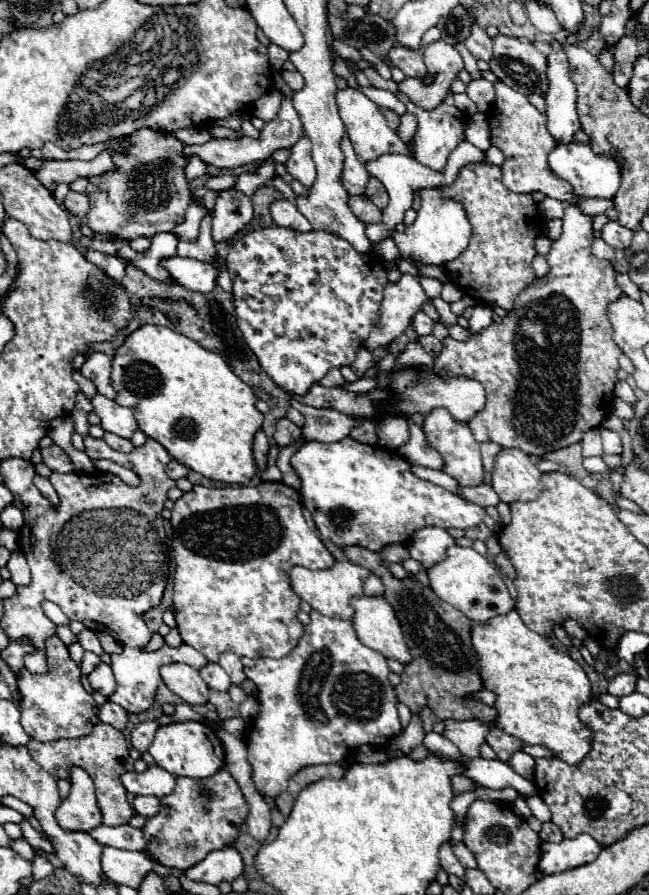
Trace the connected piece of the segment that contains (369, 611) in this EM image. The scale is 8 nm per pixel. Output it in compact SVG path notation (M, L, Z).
M363 596L363 598L353 598L351 606L355 610L353 628L361 644L383 654L385 658L393 658L399 660L401 664L409 664L411 654L405 646L399 620L391 604L387 604L383 596L375 596L375 598Z

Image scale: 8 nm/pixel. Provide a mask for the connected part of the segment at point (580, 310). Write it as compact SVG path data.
M575 204L567 206L563 216L563 234L553 242L551 252L547 254L551 270L521 292L521 316L505 316L501 324L483 328L467 342L457 342L453 338L443 340L443 352L435 358L435 372L443 378L467 376L485 384L485 410L469 422L477 442L495 442L501 448L519 448L527 454L543 456L581 442L587 430L599 428L607 418L609 390L613 400L619 356L623 352L613 340L605 308L613 300L619 300L623 292L615 282L613 262L599 260L591 254L593 240L593 216L583 214Z

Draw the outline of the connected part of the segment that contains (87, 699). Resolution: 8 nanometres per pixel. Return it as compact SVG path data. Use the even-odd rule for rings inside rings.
M51 636L47 640L47 662L49 674L37 676L29 670L23 670L17 676L17 684L23 694L23 700L17 706L21 710L21 724L25 732L39 742L87 736L93 728L91 718L97 714L97 704L93 696L87 694L81 686L79 666L69 658L67 646L57 636Z

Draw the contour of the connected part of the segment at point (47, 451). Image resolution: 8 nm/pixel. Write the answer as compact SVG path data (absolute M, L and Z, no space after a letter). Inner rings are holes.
M51 444L49 448L41 448L41 456L43 456L43 462L53 472L73 472L71 458L57 444Z

